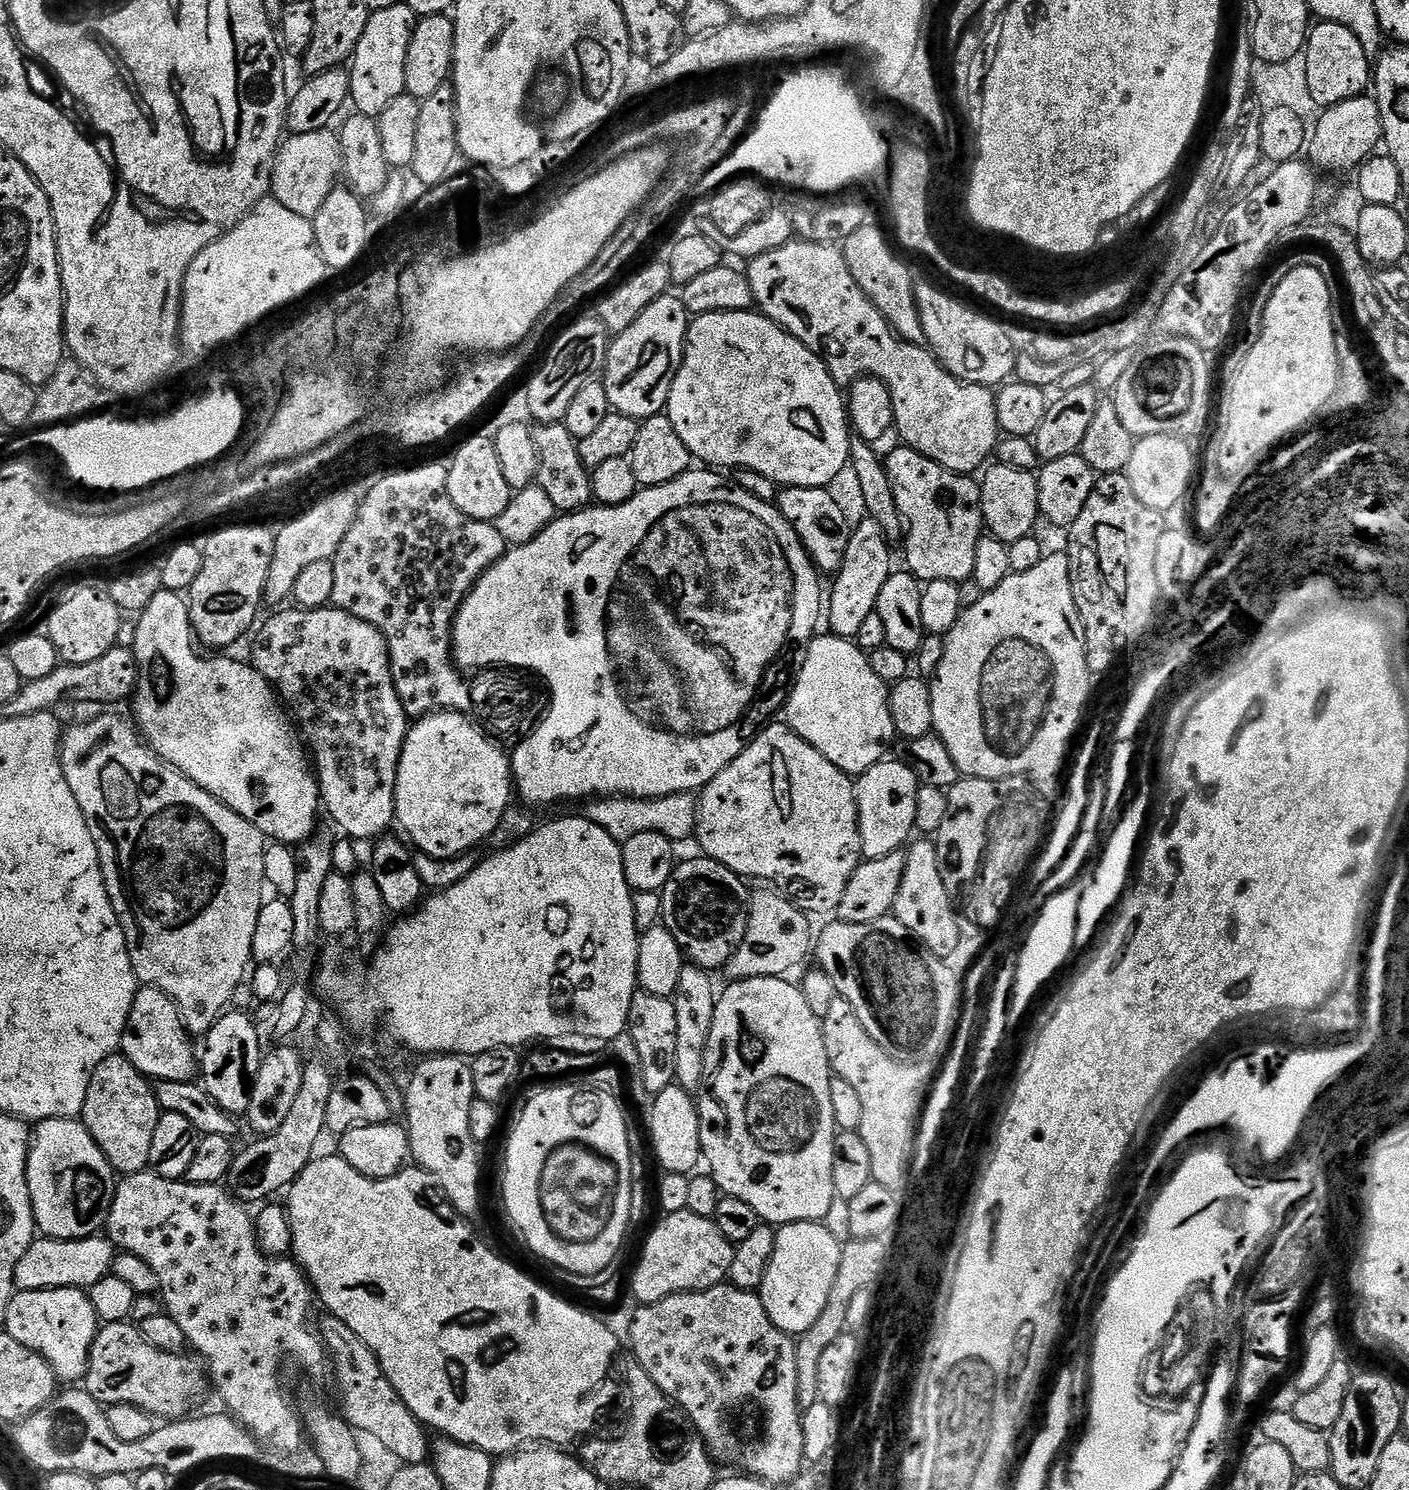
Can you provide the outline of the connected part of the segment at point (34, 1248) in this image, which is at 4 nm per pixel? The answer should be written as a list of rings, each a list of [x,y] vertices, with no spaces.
[[[103,1235],[88,1236],[84,1240],[49,1240],[47,1238],[33,1239],[30,1250],[22,1254],[22,1262],[14,1270],[16,1288],[22,1292],[41,1292],[47,1288],[78,1288],[87,1290],[94,1282],[98,1282],[112,1271],[112,1262],[118,1255],[111,1240]]]

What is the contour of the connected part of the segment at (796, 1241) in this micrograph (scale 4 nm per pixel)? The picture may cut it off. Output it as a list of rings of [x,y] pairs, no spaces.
[[[803,1220],[793,1224],[779,1225],[774,1254],[770,1266],[766,1266],[766,1278],[758,1290],[770,1322],[778,1330],[799,1338],[814,1322],[818,1322],[826,1302],[830,1302],[830,1290],[834,1287],[834,1278],[838,1278],[838,1262],[842,1243],[822,1222]]]

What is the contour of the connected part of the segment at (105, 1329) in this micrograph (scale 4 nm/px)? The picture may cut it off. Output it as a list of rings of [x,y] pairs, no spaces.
[[[132,1322],[105,1324],[97,1331],[88,1358],[88,1372],[82,1381],[84,1391],[99,1404],[138,1406],[165,1421],[183,1417],[187,1413],[184,1411],[203,1394],[204,1384],[206,1388],[206,1372],[195,1355],[155,1348]]]

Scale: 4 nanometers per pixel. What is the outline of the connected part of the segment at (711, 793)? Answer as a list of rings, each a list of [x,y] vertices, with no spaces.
[[[769,723],[757,735],[756,739],[742,750],[742,754],[738,754],[738,758],[734,758],[734,762],[730,762],[730,766],[722,769],[699,793],[694,840],[700,843],[700,848],[704,851],[701,853],[707,859],[725,864],[737,876],[741,878],[753,876],[756,880],[769,880],[772,883],[769,885],[787,896],[801,912],[805,914],[829,912],[829,914],[832,914],[835,913],[837,906],[842,902],[842,894],[846,894],[846,882],[850,882],[854,870],[860,865],[864,856],[862,842],[860,841],[860,815],[856,805],[856,786],[853,777],[846,775],[842,770],[838,770],[838,766],[834,766],[834,762],[822,758],[822,754],[818,754],[818,750],[814,750],[814,746],[807,744],[801,736],[792,731],[787,723],[776,723]]]

